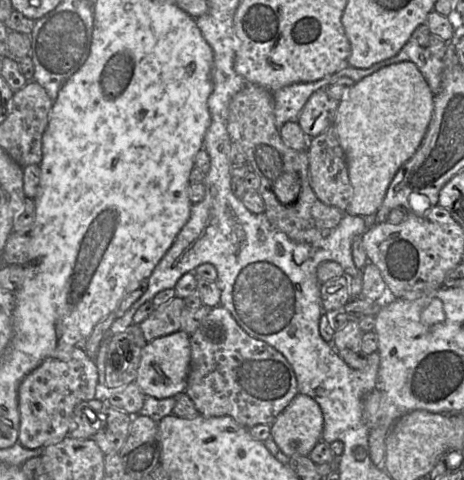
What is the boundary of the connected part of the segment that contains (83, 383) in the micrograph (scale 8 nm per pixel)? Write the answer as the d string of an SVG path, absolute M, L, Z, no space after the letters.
M76 346L69 361L45 359L22 380L18 387L20 427L18 443L29 449L43 448L68 436L75 408L83 401L101 398L98 370L81 346Z

